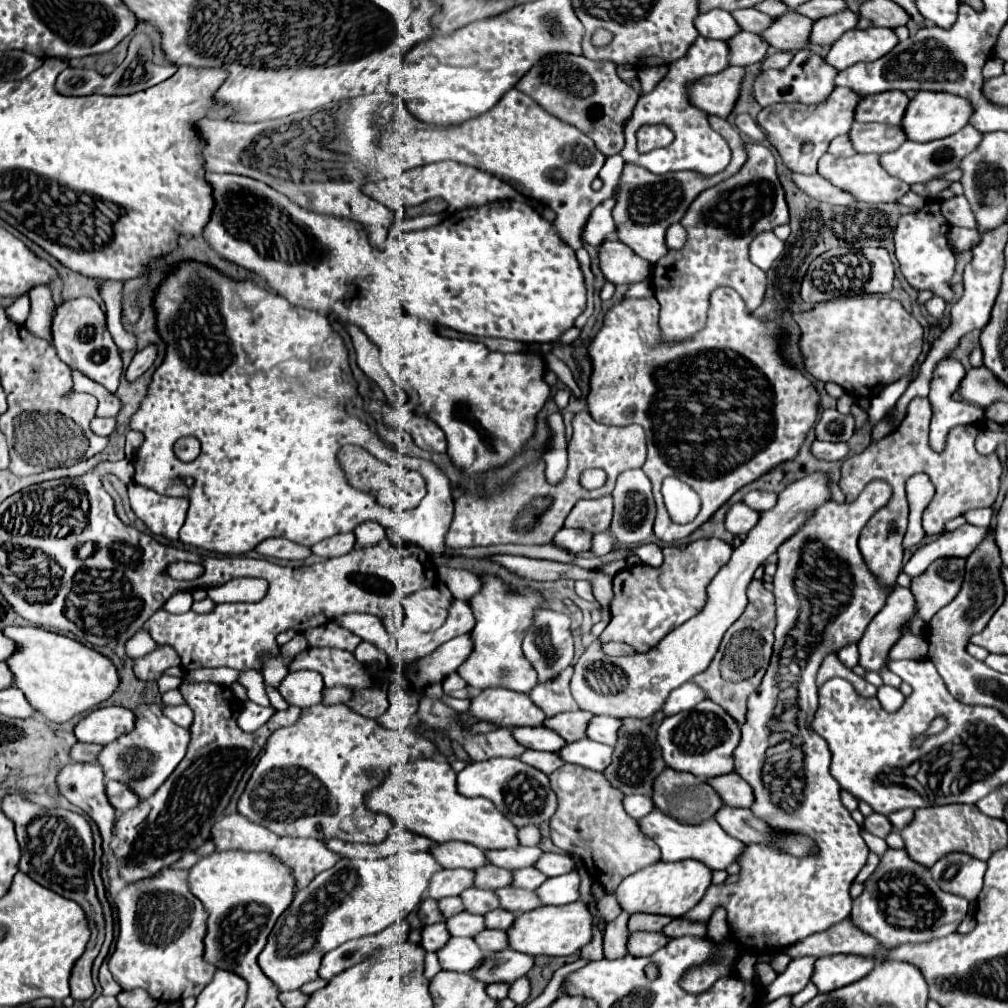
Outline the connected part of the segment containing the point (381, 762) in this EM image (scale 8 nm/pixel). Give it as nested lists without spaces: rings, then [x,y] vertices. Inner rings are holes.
[[[316,705],[304,709],[296,725],[282,727],[268,737],[260,761],[238,799],[238,813],[276,835],[312,839],[338,837],[342,841],[356,843],[382,843],[388,837],[388,831],[394,827],[394,821],[388,815],[366,809],[366,793],[374,791],[386,779],[392,763],[400,761],[393,766],[402,767],[418,759],[430,759],[436,755],[440,755],[440,749],[412,729],[384,729],[374,719],[366,719],[346,705]]]

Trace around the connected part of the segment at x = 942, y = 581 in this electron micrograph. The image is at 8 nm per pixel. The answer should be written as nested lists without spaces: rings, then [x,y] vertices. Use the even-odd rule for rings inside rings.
[[[938,559],[922,575],[912,579],[910,591],[916,601],[916,618],[925,622],[958,595],[964,579],[964,559]]]

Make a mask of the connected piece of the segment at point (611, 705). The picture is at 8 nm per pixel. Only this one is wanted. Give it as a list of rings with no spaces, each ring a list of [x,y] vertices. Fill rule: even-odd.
[[[812,473],[804,479],[794,481],[782,493],[778,493],[778,503],[772,509],[760,513],[756,527],[748,533],[742,545],[734,549],[730,561],[718,571],[718,575],[708,585],[708,599],[702,611],[696,617],[682,623],[680,627],[676,627],[674,631],[670,631],[670,635],[666,635],[654,649],[636,655],[610,657],[600,651],[602,643],[594,641],[576,661],[574,675],[570,681],[572,697],[578,703],[578,707],[588,713],[602,713],[616,719],[644,719],[660,711],[662,703],[666,701],[672,689],[688,683],[694,675],[702,673],[710,665],[726,629],[742,615],[748,603],[746,589],[752,581],[754,571],[760,565],[764,565],[764,561],[772,553],[776,553],[776,549],[802,527],[802,521],[806,521],[806,517],[830,497],[828,481],[830,479],[824,473]]]

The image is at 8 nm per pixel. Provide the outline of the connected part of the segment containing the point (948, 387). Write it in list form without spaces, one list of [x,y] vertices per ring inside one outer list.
[[[944,357],[936,369],[934,369],[934,375],[932,375],[932,381],[930,381],[930,403],[932,403],[932,423],[930,423],[930,445],[936,449],[936,451],[942,451],[944,447],[944,439],[948,435],[950,429],[958,427],[958,425],[968,425],[968,423],[978,423],[984,419],[984,411],[976,405],[970,405],[970,403],[964,403],[964,401],[956,401],[952,395],[954,391],[958,389],[958,383],[962,381],[964,377],[964,367],[958,359],[954,357]]]

